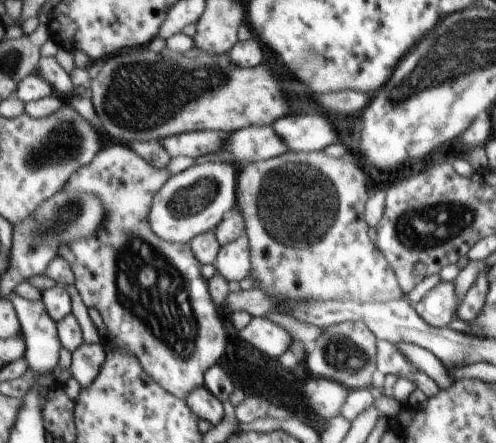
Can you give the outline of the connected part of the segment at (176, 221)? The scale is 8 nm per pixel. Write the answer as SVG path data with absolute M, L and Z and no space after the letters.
M232 163L193 165L164 182L162 189L154 196L148 223L158 238L166 242L189 244L196 236L216 229L226 217L226 212L236 205L237 180Z

